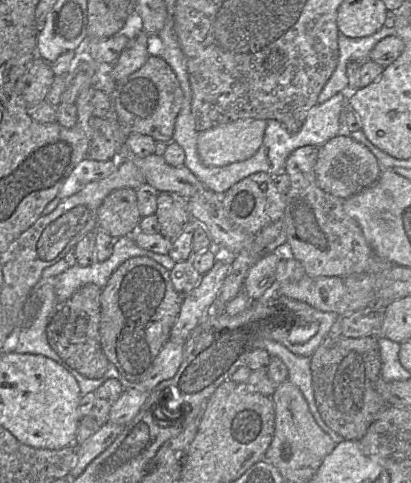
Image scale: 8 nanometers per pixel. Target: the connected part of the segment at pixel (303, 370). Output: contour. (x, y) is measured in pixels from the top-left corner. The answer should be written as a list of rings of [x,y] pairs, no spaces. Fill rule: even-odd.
[[[267,339],[256,341],[253,348],[266,350],[270,356],[280,358],[288,369],[288,380],[296,385],[302,392],[316,423],[331,437],[335,444],[345,440],[327,426],[316,407],[312,386],[310,357],[296,355],[284,345]]]

